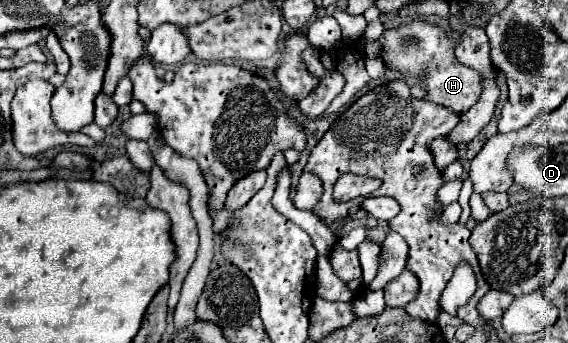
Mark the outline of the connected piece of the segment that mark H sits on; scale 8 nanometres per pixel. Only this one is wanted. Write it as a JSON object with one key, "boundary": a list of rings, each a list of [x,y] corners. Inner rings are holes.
{"boundary":[[[414,20],[408,24],[402,24],[398,28],[392,30],[384,30],[382,36],[378,38],[380,42],[380,56],[382,62],[404,74],[404,76],[412,76],[418,78],[420,82],[424,82],[426,88],[426,100],[446,106],[450,110],[454,110],[456,114],[464,114],[468,108],[472,108],[480,94],[482,94],[482,76],[478,70],[464,66],[456,60],[454,56],[454,40],[438,26],[430,24],[430,22],[422,22],[422,20]],[[408,34],[414,34],[418,38],[416,46],[402,46],[402,36],[406,38]]]}

